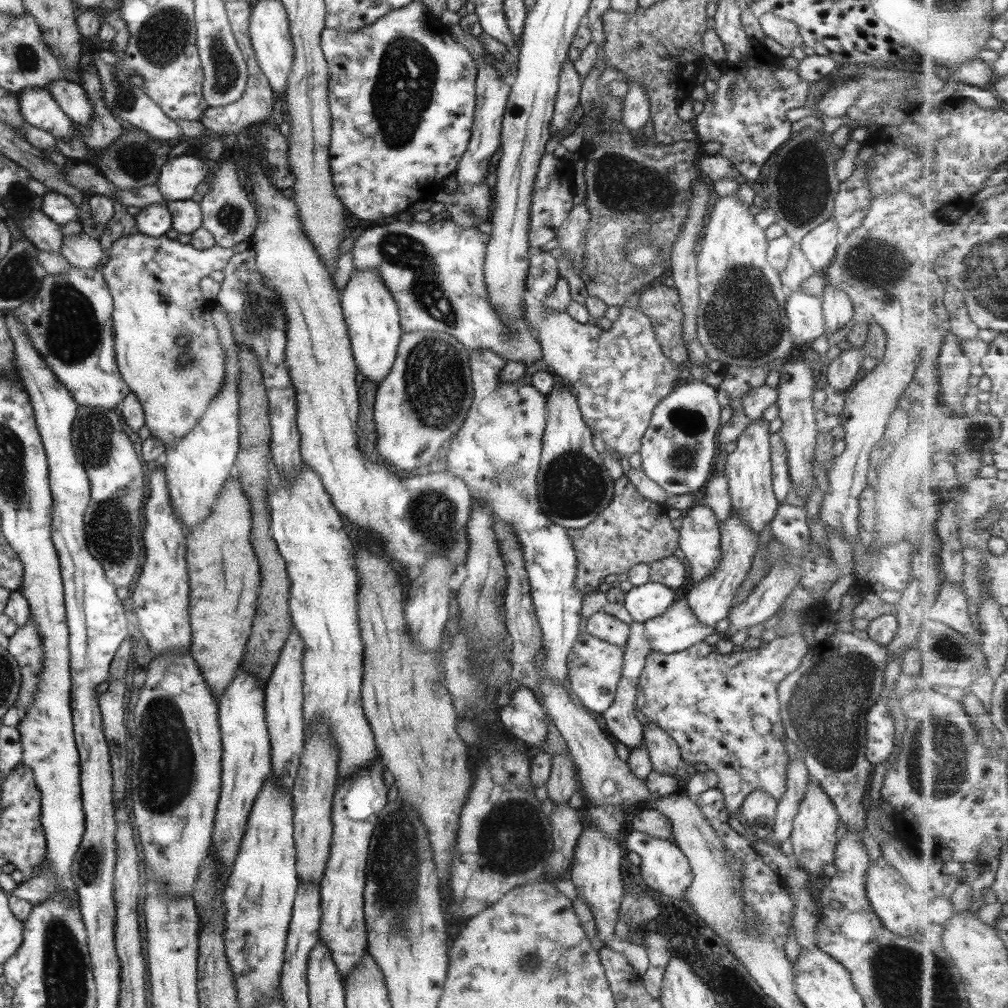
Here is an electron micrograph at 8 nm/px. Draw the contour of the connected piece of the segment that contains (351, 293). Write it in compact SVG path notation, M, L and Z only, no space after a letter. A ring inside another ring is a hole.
M353 268L346 287L340 293L339 304L348 330L356 372L363 375L365 381L378 386L383 377L389 374L402 334L397 305L381 278L370 268L365 270Z

